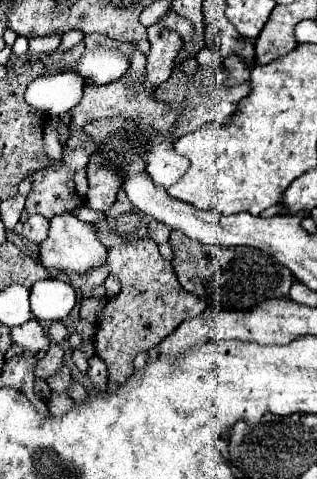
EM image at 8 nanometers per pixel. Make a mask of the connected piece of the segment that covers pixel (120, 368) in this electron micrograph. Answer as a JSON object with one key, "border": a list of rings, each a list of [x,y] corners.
{"border":[[[134,240],[124,248],[110,248],[106,268],[108,276],[120,280],[122,290],[108,300],[100,316],[94,348],[106,362],[110,380],[124,384],[132,376],[132,360],[136,354],[158,346],[184,320],[200,316],[206,310],[206,302],[200,306],[200,298],[182,290],[172,266],[160,256],[158,244],[152,240]]]}

